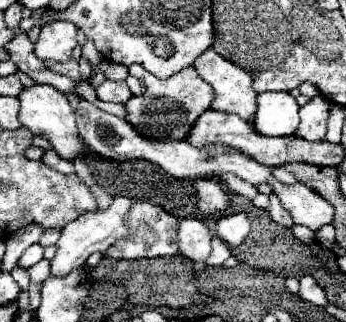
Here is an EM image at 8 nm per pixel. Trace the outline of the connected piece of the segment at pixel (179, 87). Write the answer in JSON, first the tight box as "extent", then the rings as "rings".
{"extent":[125,66,215,140],"rings":[[[129,66],[129,74],[139,78],[145,86],[143,94],[131,96],[125,102],[127,110],[127,122],[143,136],[159,140],[159,138],[175,138],[185,140],[189,130],[193,128],[195,120],[211,108],[211,102],[215,98],[215,90],[197,74],[195,68],[185,68],[179,74],[159,80],[153,78],[143,66]]]}

